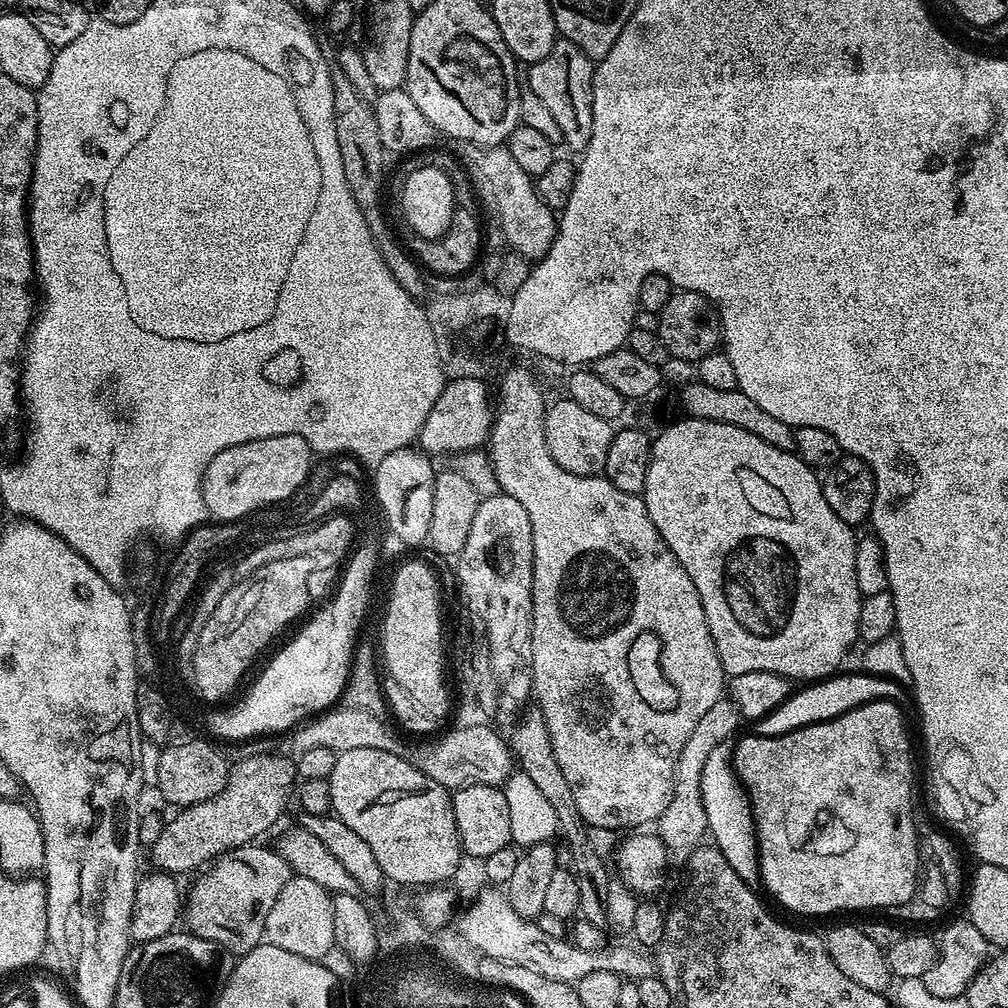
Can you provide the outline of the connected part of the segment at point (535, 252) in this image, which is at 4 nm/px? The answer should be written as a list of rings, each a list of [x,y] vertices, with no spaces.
[[[468,146],[463,150],[468,159],[468,176],[472,179],[477,194],[496,210],[500,218],[500,232],[508,243],[507,247],[518,255],[525,256],[529,262],[541,260],[558,234],[558,220],[553,209],[548,208],[537,194],[533,177],[528,176],[526,170],[518,166],[518,162],[514,162],[506,146]]]

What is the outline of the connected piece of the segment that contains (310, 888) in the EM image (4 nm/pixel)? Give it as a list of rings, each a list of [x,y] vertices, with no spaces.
[[[293,875],[268,904],[263,917],[265,943],[289,950],[309,962],[327,959],[335,949],[331,895],[314,880]]]

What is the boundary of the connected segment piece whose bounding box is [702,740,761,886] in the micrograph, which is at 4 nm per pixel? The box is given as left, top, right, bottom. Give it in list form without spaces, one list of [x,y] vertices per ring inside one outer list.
[[[732,740],[721,742],[710,758],[706,758],[706,770],[702,770],[702,802],[706,806],[708,832],[711,843],[730,862],[734,874],[749,886],[761,883],[760,854],[756,851],[756,824],[752,820],[752,805],[740,779],[736,777],[736,767],[732,764]]]

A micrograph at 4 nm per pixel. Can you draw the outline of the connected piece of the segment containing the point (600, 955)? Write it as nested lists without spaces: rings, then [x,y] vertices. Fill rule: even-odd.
[[[486,886],[478,895],[482,897],[482,910],[475,907],[474,910],[470,910],[468,918],[462,923],[462,928],[469,940],[488,950],[490,957],[495,960],[524,965],[544,977],[571,984],[580,981],[594,970],[609,970],[610,973],[618,973],[628,980],[639,980],[655,973],[655,961],[633,945],[630,947],[610,944],[594,951],[582,950],[563,937],[546,934],[535,921],[520,916],[501,889]]]

